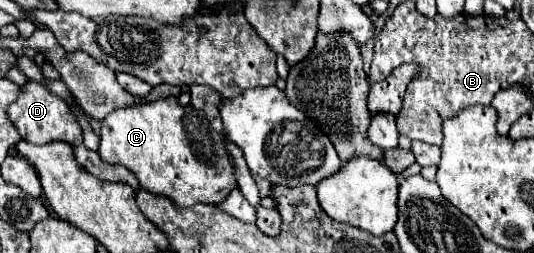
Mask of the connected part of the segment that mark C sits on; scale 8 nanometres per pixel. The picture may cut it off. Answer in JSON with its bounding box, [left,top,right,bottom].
[98,97,238,207]

